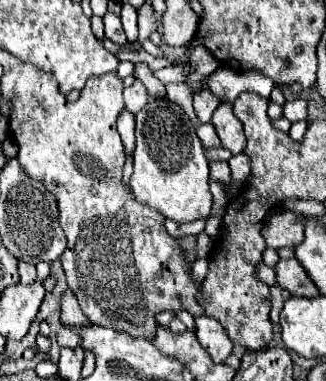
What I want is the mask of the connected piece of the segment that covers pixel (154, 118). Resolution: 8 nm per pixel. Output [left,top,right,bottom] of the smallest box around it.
[129,99,213,223]

